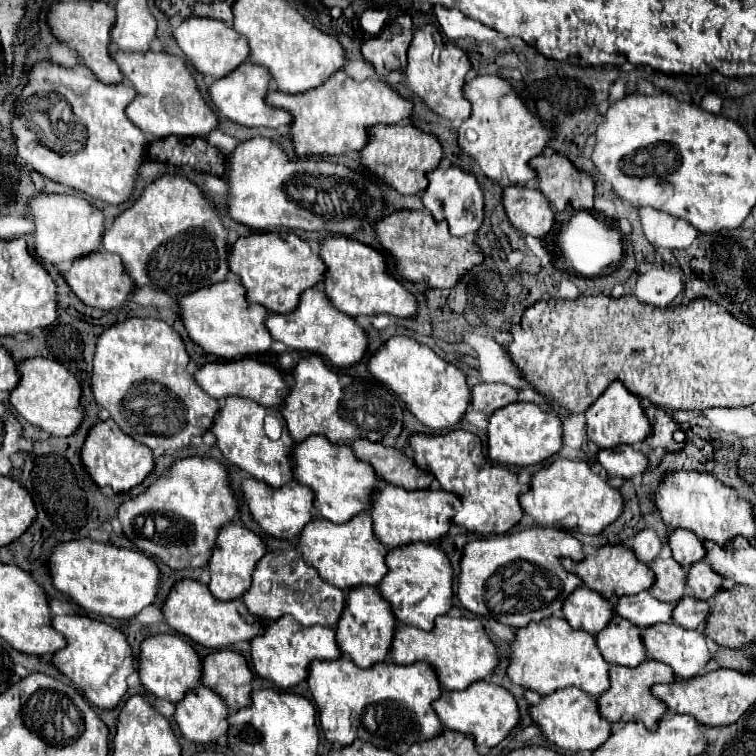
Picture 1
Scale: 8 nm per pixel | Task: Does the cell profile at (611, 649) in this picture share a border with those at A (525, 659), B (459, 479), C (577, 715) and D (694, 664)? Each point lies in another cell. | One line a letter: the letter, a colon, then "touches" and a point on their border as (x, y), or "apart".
A: touches (600, 652)
B: apart
C: apart
D: touches (643, 644)

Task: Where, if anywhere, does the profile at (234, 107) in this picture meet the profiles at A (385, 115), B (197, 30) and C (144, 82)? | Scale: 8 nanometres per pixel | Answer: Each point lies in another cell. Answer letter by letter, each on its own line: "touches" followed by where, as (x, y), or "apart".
A: touches (278, 108)
B: touches (230, 71)
C: touches (212, 105)

